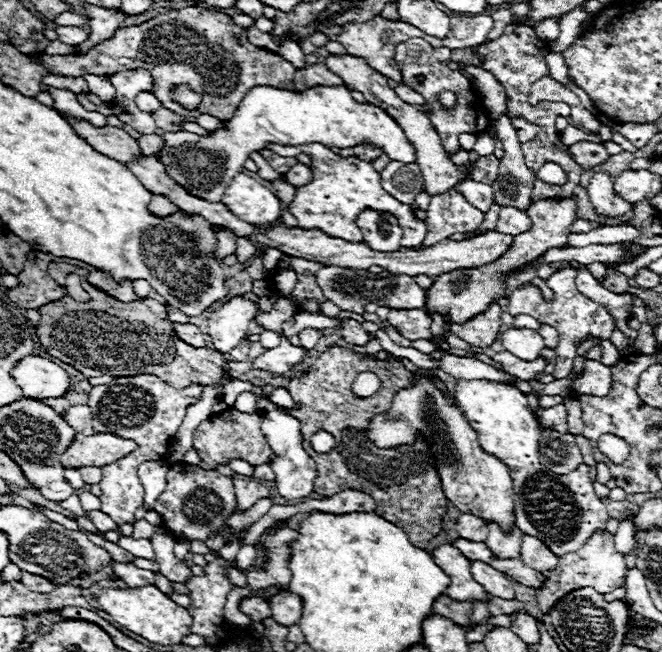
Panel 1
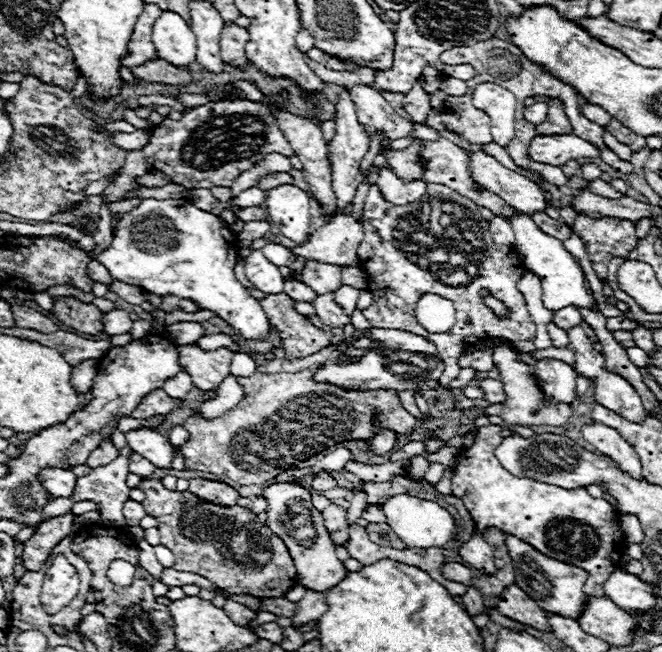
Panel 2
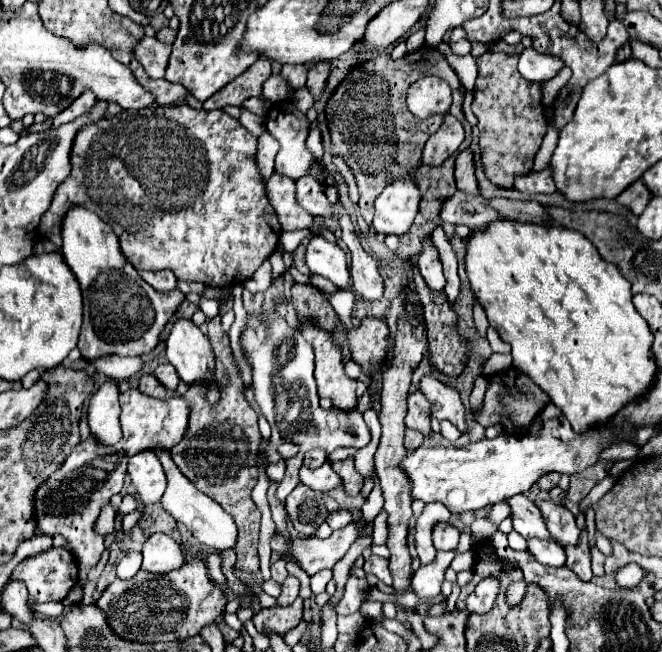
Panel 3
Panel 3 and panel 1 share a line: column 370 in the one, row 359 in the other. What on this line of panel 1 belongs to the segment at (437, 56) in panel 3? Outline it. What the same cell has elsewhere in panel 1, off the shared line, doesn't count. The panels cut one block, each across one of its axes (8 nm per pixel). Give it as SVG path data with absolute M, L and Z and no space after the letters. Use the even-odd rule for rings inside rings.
M92 286L86 292L90 294L90 302L76 302L64 296L40 308L42 318L36 334L50 356L74 366L84 376L132 376L146 372L160 376L174 388L184 388L190 382L206 386L220 380L224 364L220 354L182 342L168 320L164 304L152 298L120 302Z

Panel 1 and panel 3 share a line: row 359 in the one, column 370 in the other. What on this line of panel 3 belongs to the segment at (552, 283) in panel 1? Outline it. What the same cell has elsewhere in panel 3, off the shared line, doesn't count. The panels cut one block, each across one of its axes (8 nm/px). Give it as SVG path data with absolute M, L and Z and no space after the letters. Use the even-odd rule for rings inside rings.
M370 556L368 558L368 570L364 570L366 574L374 574L378 580L382 580L384 584L392 584L392 576L388 570L388 560L380 558L380 556Z

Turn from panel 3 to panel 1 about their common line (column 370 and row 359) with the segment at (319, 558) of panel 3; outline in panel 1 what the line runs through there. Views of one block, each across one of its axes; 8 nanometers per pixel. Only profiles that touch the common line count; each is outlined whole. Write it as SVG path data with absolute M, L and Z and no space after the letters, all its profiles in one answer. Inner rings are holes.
M508 328L506 332L500 334L500 340L510 354L522 360L534 360L538 352L546 348L544 338L536 330L528 330L528 328Z

